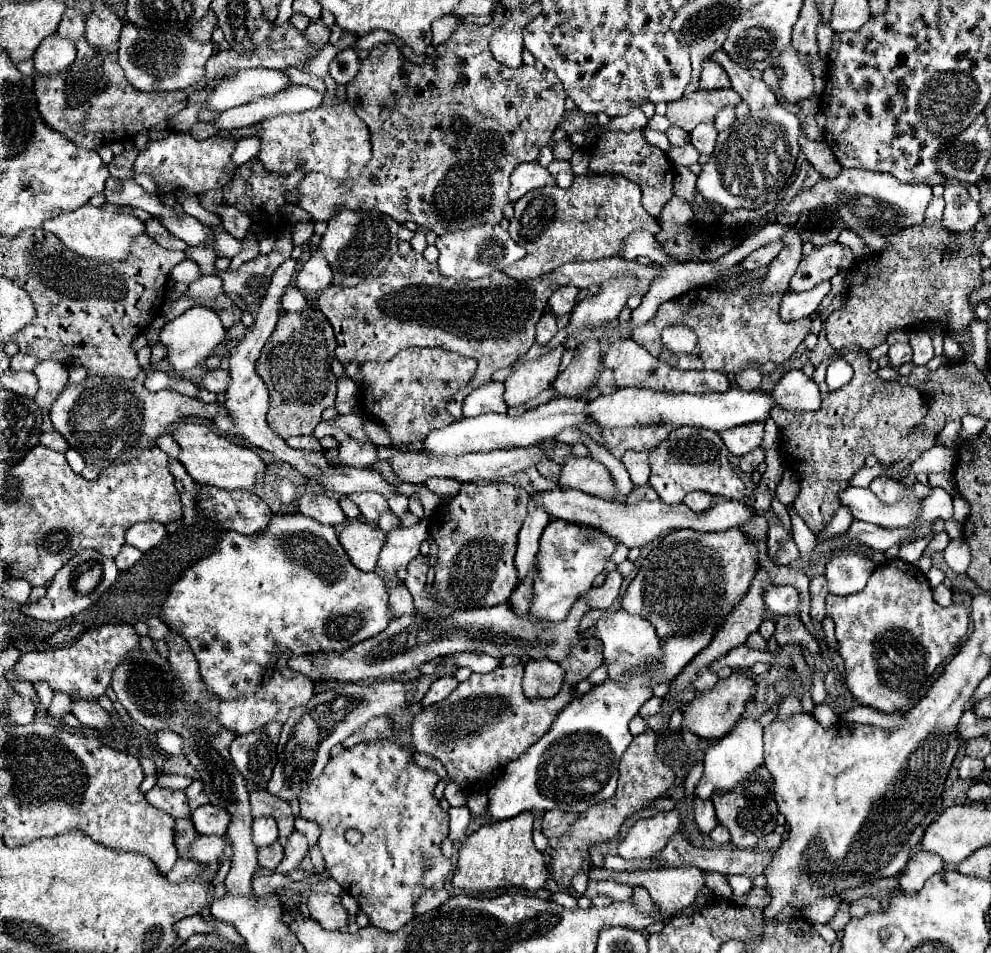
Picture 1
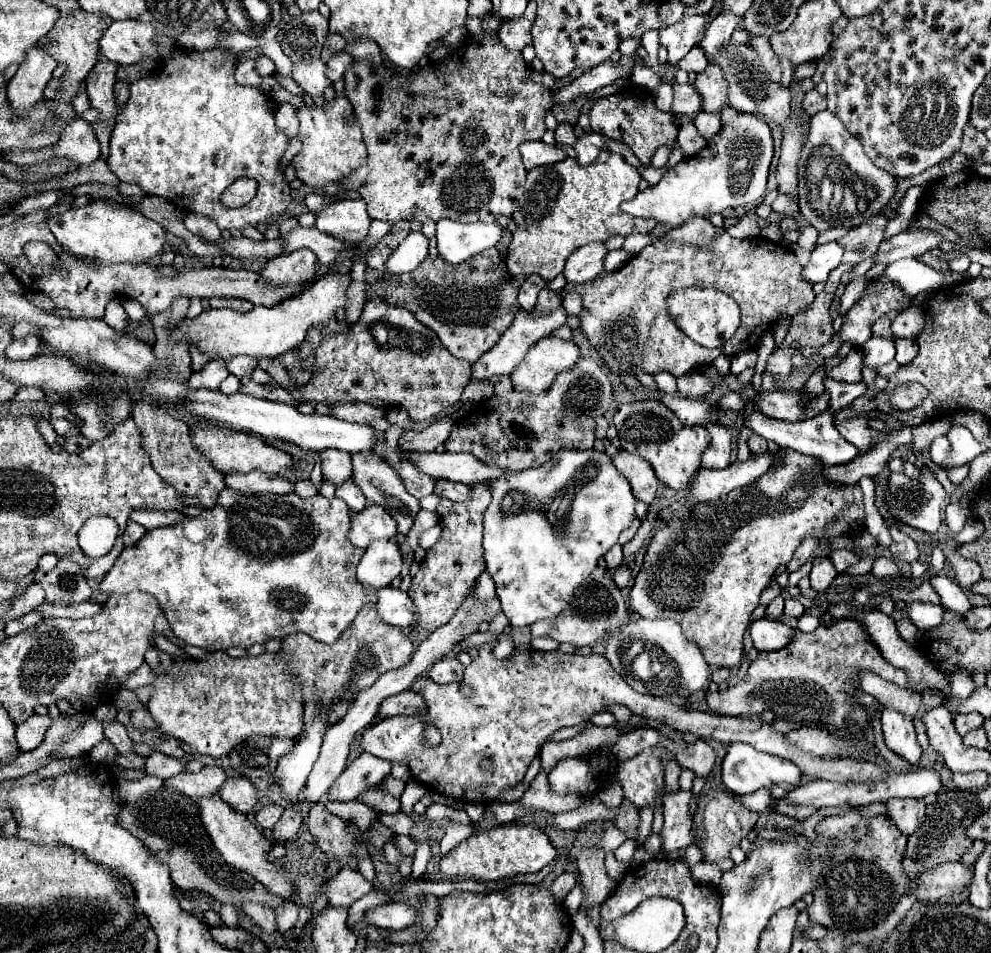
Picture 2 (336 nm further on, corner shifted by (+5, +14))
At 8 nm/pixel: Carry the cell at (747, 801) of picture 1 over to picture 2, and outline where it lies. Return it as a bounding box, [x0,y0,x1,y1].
[695,789,759,871]

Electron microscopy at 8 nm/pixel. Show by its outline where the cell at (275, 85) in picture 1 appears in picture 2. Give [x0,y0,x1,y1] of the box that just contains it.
[293,59,331,97]

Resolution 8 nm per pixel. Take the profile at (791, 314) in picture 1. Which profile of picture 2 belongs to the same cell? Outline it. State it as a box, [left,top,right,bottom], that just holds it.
[803,241,845,283]

